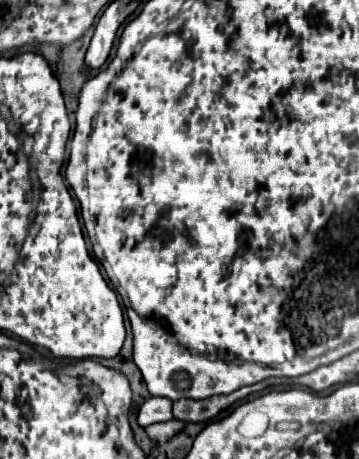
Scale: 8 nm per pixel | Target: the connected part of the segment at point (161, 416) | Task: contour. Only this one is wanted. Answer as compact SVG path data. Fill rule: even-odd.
M150 397L138 408L137 421L139 425L147 427L153 423L173 419L171 405L173 405L171 400L165 397Z

